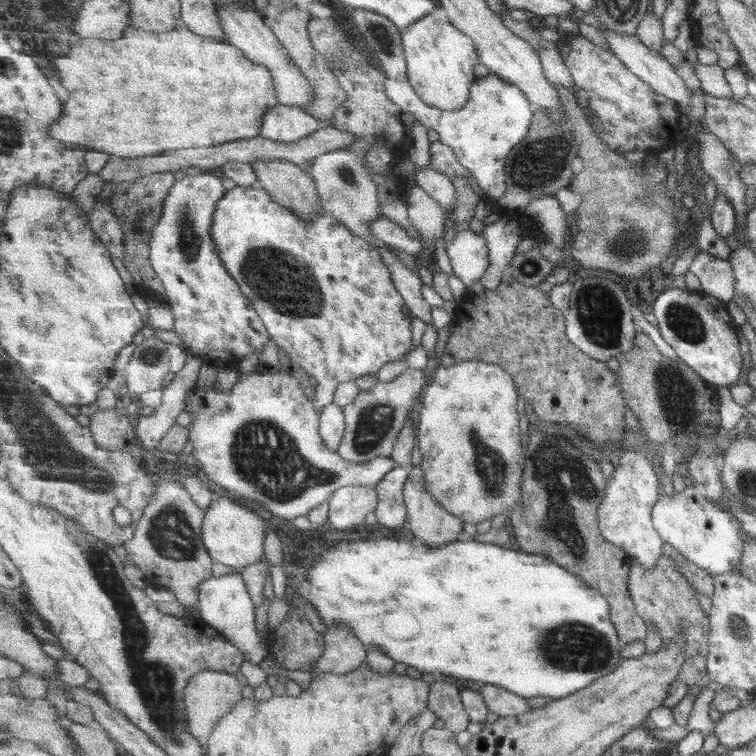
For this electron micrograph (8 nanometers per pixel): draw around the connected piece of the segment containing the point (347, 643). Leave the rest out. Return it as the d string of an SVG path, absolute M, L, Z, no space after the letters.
M327 627L327 649L317 664L317 670L327 673L348 674L369 662L369 649L352 631L352 627Z

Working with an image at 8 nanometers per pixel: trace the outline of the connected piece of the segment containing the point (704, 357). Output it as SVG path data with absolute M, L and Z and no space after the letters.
M670 288L653 302L660 336L674 349L678 358L711 386L736 385L742 372L742 355L737 326L728 314L728 304L704 291Z

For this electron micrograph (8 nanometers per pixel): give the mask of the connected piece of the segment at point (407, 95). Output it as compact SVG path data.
M493 74L475 82L470 100L462 110L451 111L430 106L410 82L398 82L388 78L384 86L392 100L401 106L407 115L415 115L417 120L422 120L428 128L433 128L440 134L441 141L448 144L461 163L472 171L485 193L486 201L490 204L497 202L507 193L508 156L528 138L535 119L536 107L525 90L500 75Z

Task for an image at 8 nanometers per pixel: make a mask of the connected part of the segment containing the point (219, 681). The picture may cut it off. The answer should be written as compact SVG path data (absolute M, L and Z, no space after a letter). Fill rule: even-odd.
M208 670L197 674L191 680L191 684L187 686L185 694L191 733L204 741L211 738L216 725L244 699L242 690L244 690L244 686L240 684L240 680L236 678L235 674L217 670Z

